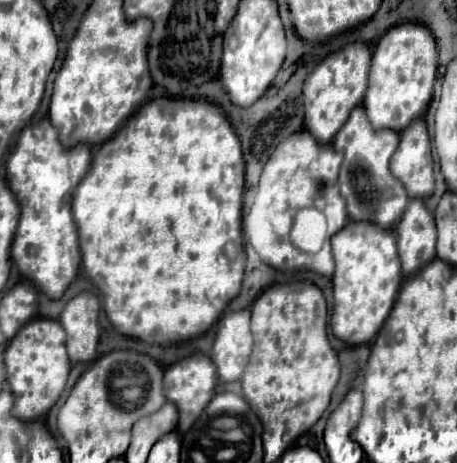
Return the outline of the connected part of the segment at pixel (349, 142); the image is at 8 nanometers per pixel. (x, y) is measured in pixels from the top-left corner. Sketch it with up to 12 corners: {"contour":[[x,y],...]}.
{"contour":[[356,106],[332,144],[352,220],[390,228],[408,192],[392,178],[398,132]]}

